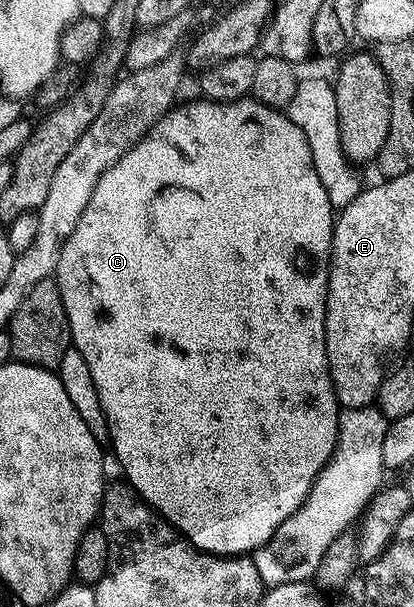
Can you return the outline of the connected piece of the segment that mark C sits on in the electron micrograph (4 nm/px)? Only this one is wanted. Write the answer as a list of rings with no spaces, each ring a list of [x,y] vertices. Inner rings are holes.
[[[205,99],[179,104],[164,114],[138,142],[126,152],[118,162],[104,175],[100,175],[100,183],[96,183],[96,191],[92,191],[92,199],[88,199],[88,207],[84,207],[84,215],[80,215],[80,223],[76,223],[76,231],[68,235],[64,247],[60,251],[56,280],[60,299],[64,299],[64,311],[70,324],[70,339],[73,348],[84,355],[84,363],[88,363],[88,371],[92,371],[92,383],[96,383],[96,395],[100,395],[100,407],[104,407],[104,415],[108,423],[108,445],[114,448],[114,457],[122,464],[122,473],[126,476],[125,484],[133,489],[158,516],[166,520],[171,529],[177,531],[193,548],[204,553],[215,555],[250,555],[259,549],[303,503],[312,491],[312,485],[320,475],[320,471],[328,463],[338,438],[338,414],[340,406],[334,384],[330,378],[328,355],[326,354],[326,296],[328,295],[328,279],[330,278],[330,248],[334,242],[334,223],[336,210],[328,199],[328,191],[324,191],[324,183],[320,183],[320,175],[316,175],[316,167],[312,163],[312,151],[308,151],[308,139],[304,139],[304,131],[292,123],[281,109],[272,109],[253,99],[241,101],[214,101]]]

